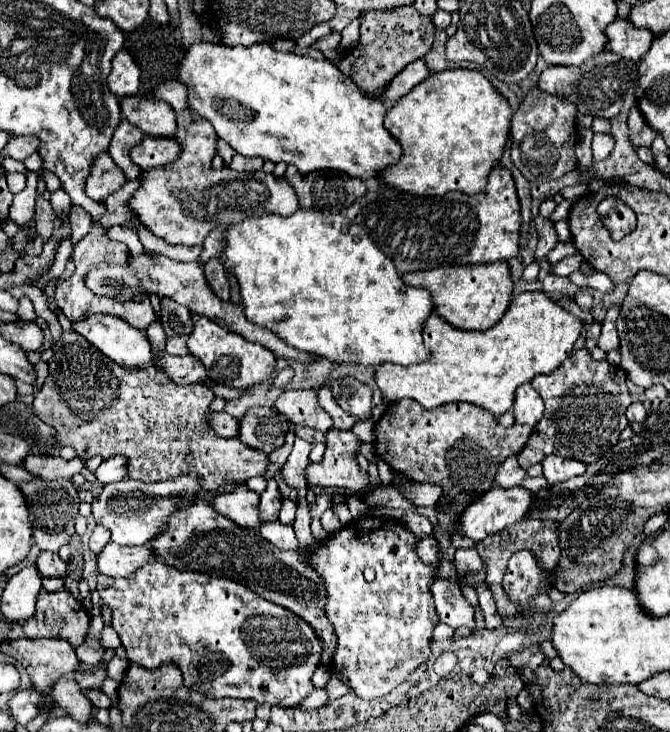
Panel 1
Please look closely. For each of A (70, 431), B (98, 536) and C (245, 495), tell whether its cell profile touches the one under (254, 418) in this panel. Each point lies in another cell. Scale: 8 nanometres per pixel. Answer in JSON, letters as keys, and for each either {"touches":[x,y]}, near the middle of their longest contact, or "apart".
{"A":{"touches":[252,447]},"B":"apart","C":"apart"}

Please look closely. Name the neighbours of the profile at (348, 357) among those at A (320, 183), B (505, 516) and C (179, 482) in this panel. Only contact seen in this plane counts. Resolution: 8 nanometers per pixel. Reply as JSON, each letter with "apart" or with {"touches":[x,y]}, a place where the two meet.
{"A":{"touches":[321,211]},"B":"apart","C":"apart"}

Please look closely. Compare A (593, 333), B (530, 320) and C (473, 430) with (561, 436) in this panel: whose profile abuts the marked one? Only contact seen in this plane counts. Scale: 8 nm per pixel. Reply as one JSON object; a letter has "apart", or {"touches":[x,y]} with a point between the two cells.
{"A":{"touches":[585,344]},"B":{"touches":[561,364]},"C":{"touches":[526,441]}}

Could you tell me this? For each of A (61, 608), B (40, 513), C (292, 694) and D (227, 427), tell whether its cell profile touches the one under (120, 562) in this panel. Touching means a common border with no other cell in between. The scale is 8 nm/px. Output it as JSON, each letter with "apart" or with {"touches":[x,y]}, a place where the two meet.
{"A":"apart","B":"apart","C":{"touches":[131,574]},"D":"apart"}

